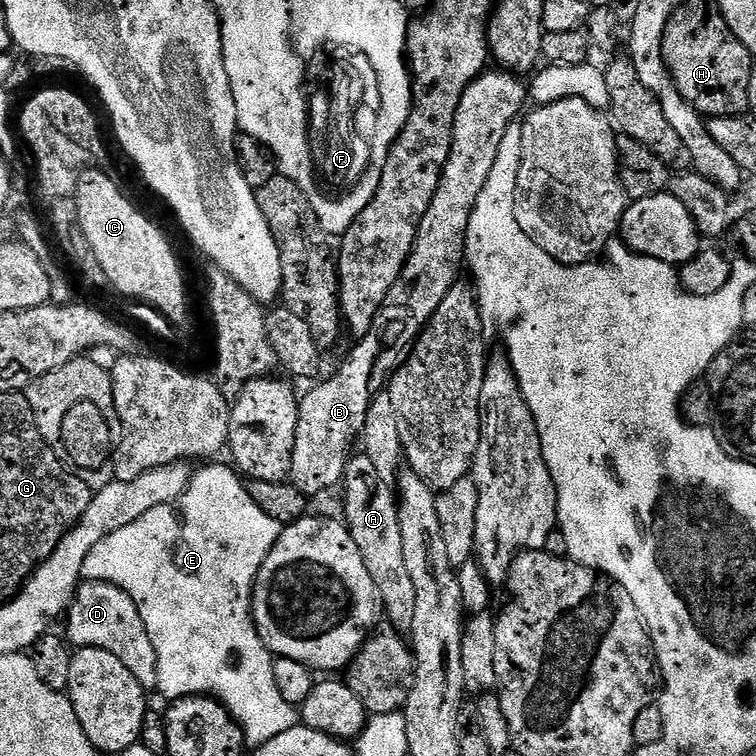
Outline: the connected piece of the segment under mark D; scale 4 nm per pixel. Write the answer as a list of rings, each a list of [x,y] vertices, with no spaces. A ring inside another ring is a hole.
[[[84,580],[72,597],[72,603],[68,605],[67,620],[67,639],[77,649],[101,648],[114,654],[114,658],[118,658],[118,662],[122,662],[122,666],[126,666],[126,670],[130,670],[130,674],[138,678],[144,689],[155,689],[158,682],[158,662],[154,646],[150,642],[150,636],[146,634],[146,626],[142,622],[142,616],[138,614],[138,608],[122,589],[107,582]]]

